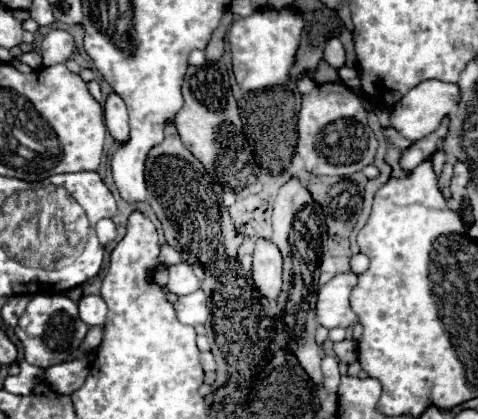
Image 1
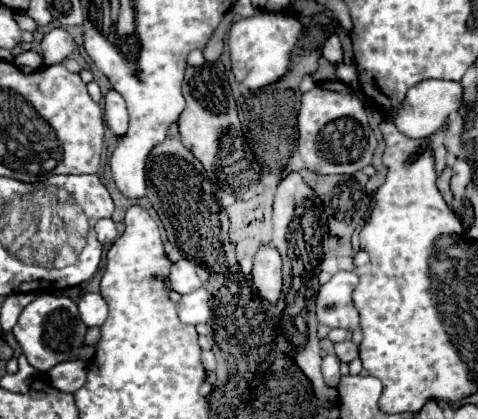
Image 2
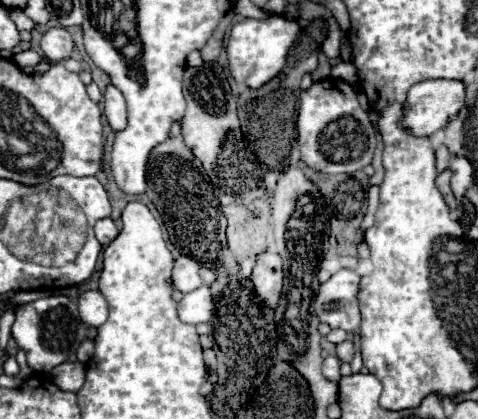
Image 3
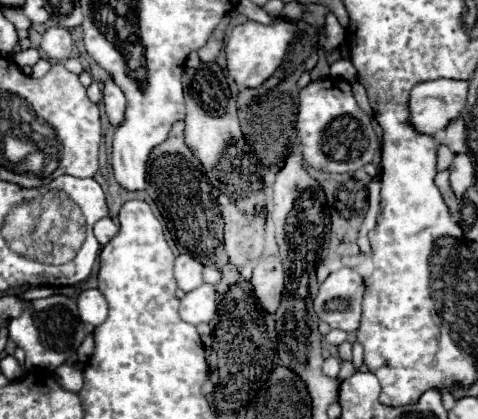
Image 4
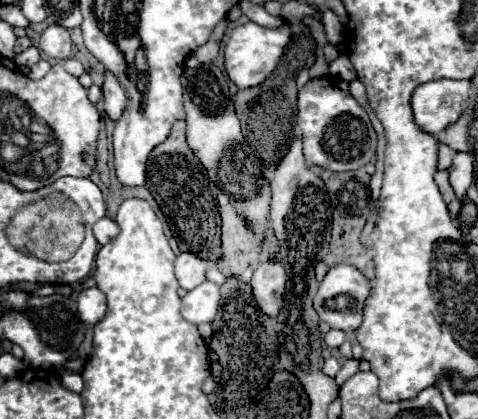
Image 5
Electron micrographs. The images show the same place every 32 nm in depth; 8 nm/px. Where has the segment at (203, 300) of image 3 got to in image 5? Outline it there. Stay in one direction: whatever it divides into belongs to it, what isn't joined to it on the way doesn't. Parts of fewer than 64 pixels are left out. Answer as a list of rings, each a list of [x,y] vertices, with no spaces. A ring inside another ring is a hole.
[[[206,280],[182,298],[182,316],[192,324],[212,322],[220,310],[220,286]]]

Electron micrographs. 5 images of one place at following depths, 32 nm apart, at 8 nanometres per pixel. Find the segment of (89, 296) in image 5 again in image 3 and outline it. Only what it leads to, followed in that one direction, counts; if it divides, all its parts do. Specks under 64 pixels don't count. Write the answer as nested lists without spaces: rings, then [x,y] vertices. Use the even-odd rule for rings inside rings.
[[[88,290],[78,298],[78,310],[84,324],[98,328],[108,318],[108,304],[98,290]]]

